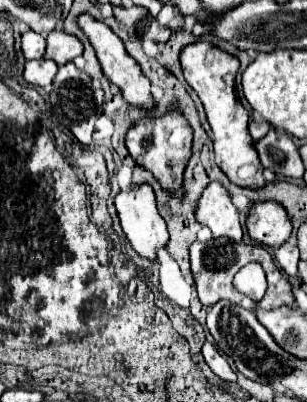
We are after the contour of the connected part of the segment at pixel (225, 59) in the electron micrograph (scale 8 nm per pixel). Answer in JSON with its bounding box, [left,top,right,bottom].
[181,42,267,188]

